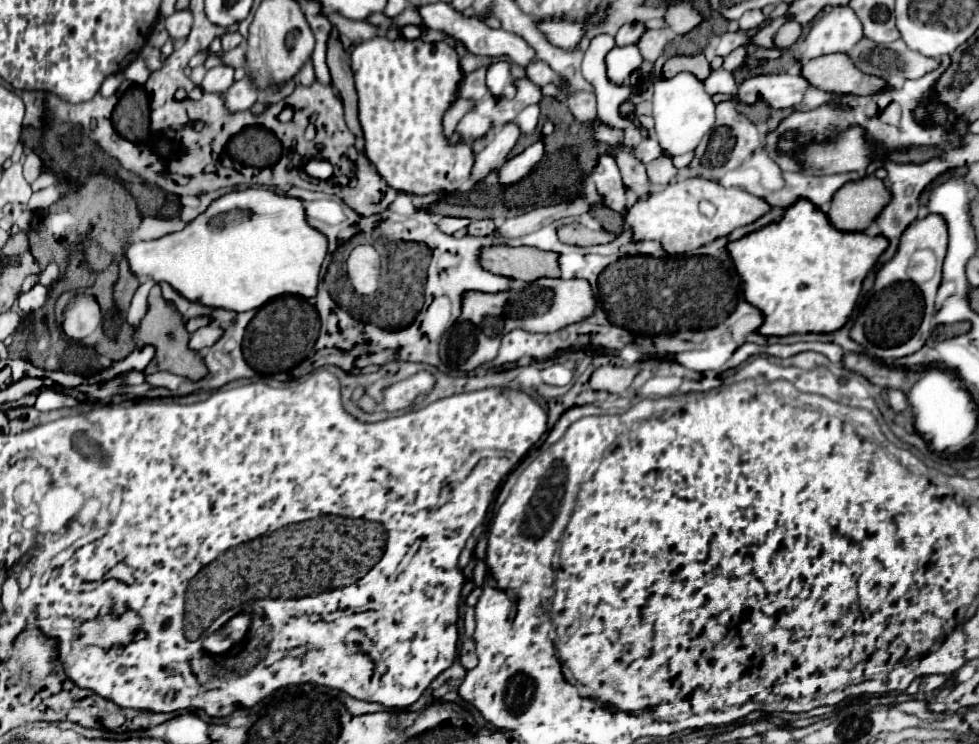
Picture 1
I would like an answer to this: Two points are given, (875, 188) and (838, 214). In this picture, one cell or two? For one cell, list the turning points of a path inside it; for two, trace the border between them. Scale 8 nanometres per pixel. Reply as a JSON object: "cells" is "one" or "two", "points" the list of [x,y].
{"cells":"one","points":[[859,199]]}

